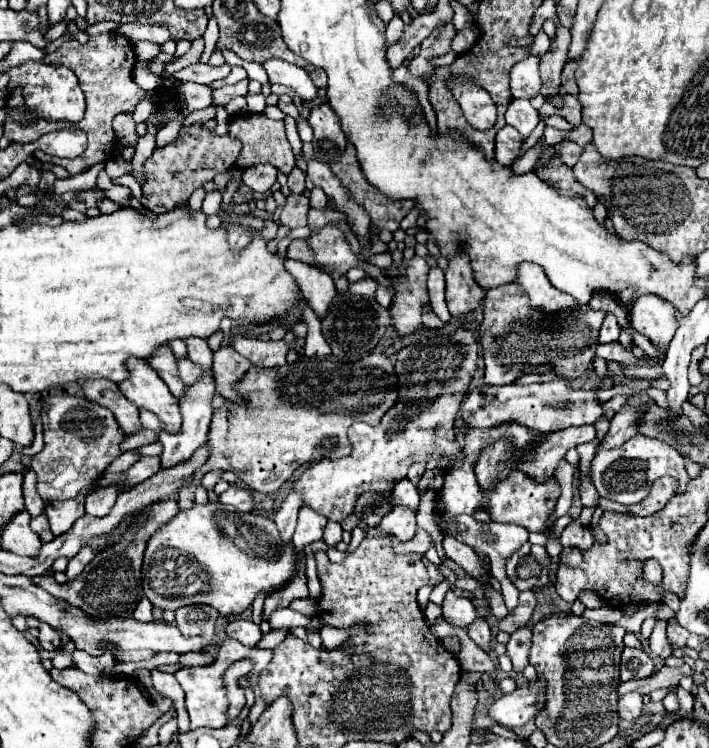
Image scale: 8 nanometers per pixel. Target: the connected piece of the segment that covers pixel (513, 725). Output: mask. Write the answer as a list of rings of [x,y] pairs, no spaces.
[[[539,679],[533,685],[517,687],[509,695],[497,697],[489,709],[487,715],[491,721],[507,727],[507,729],[519,729],[523,727],[531,717],[537,715],[539,707],[543,707],[543,683]]]

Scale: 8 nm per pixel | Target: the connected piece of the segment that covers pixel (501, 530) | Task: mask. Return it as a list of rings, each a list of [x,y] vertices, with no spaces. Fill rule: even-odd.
[[[435,515],[435,521],[437,521],[437,525],[441,527],[441,531],[445,535],[453,535],[457,541],[469,545],[473,551],[483,553],[489,559],[491,575],[501,584],[502,595],[508,611],[513,611],[518,605],[519,591],[515,588],[509,577],[507,577],[505,567],[507,559],[519,549],[519,545],[523,545],[527,541],[529,533],[523,527],[519,527],[519,525],[503,525],[503,523],[493,523],[493,521],[483,523],[483,521],[477,521],[471,515],[459,515],[459,519],[453,519],[453,521],[443,519],[443,515]]]

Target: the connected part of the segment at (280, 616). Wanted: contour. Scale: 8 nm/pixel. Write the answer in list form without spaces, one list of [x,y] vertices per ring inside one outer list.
[[[277,609],[269,615],[269,627],[271,629],[293,629],[293,627],[305,627],[309,623],[309,617],[291,609]]]

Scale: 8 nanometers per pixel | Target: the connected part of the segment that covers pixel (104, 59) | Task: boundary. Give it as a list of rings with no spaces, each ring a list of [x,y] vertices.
[[[101,33],[91,37],[87,43],[79,43],[75,39],[65,41],[57,51],[49,53],[43,57],[43,63],[61,63],[65,67],[69,67],[79,83],[81,89],[85,93],[85,101],[87,101],[87,109],[85,109],[85,117],[75,123],[75,125],[53,125],[47,121],[33,121],[33,123],[17,123],[13,117],[7,119],[5,123],[5,137],[11,139],[13,143],[31,143],[35,139],[39,139],[43,133],[49,131],[59,131],[59,129],[81,129],[87,133],[89,137],[89,145],[83,151],[83,155],[77,157],[77,161],[53,161],[53,157],[47,157],[47,154],[41,150],[36,150],[33,157],[41,163],[55,163],[61,165],[63,169],[67,169],[67,173],[73,177],[81,171],[85,171],[87,167],[95,165],[95,163],[103,163],[112,158],[115,151],[115,131],[111,127],[111,121],[115,117],[115,113],[133,113],[135,105],[141,101],[151,101],[155,105],[155,111],[151,113],[151,117],[145,121],[147,125],[163,125],[169,121],[175,121],[181,115],[181,109],[169,109],[167,105],[161,105],[155,99],[155,91],[143,91],[141,87],[137,87],[137,83],[131,77],[131,69],[133,69],[133,47],[131,41],[119,33]]]

